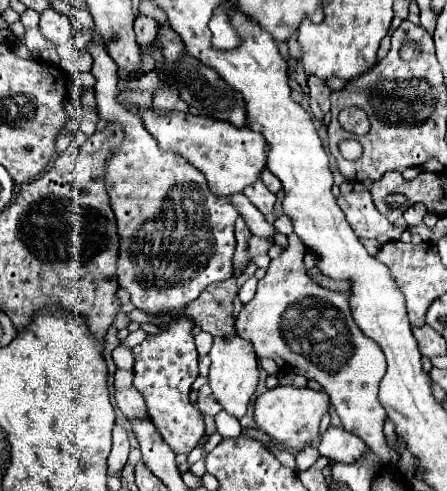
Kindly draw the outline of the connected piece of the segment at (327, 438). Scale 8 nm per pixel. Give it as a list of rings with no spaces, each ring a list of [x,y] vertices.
[[[328,427],[322,433],[318,451],[328,459],[336,459],[340,463],[352,463],[362,457],[362,453],[366,451],[366,443],[342,427]]]

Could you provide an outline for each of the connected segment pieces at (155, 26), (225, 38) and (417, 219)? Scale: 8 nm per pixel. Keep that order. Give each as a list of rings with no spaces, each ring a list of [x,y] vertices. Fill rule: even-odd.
[[[140,15],[140,17],[136,19],[136,23],[134,23],[134,31],[136,31],[136,41],[138,41],[138,45],[146,49],[146,47],[156,39],[158,29],[160,29],[160,23],[158,23],[158,21],[154,21],[154,19],[146,17],[146,15]]]
[[[226,5],[216,7],[212,19],[210,19],[210,31],[212,31],[212,47],[220,49],[220,51],[230,51],[234,47],[238,47],[242,43],[240,33],[236,31],[236,27],[232,27],[230,23],[230,11],[226,9]]]
[[[416,203],[414,207],[410,207],[410,209],[404,213],[404,223],[406,223],[408,227],[414,227],[414,225],[422,223],[422,219],[424,219],[426,213],[428,213],[428,209],[426,209],[422,203]]]

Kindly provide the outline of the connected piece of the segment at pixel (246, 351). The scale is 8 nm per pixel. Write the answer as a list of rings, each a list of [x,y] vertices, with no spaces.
[[[230,335],[228,339],[214,337],[214,345],[208,355],[212,361],[210,375],[208,375],[208,383],[212,387],[212,393],[224,411],[228,411],[230,415],[240,419],[248,411],[248,403],[250,403],[250,399],[256,391],[256,385],[258,385],[258,377],[260,377],[258,355],[256,355],[256,351],[252,351],[252,343],[248,343],[240,335]]]

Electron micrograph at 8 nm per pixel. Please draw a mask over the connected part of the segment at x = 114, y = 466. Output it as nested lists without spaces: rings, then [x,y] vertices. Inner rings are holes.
[[[116,425],[114,431],[112,431],[112,451],[110,451],[110,457],[108,457],[108,469],[120,471],[128,461],[128,453],[130,453],[128,433],[122,425]]]

